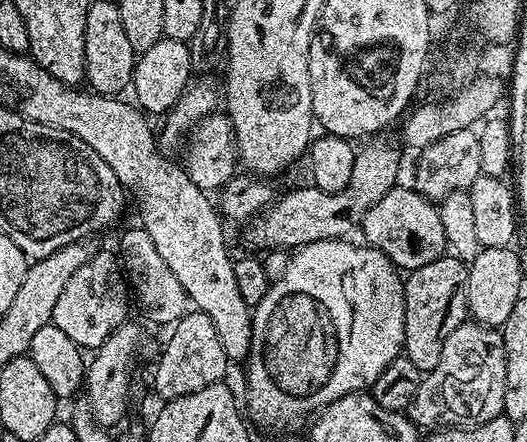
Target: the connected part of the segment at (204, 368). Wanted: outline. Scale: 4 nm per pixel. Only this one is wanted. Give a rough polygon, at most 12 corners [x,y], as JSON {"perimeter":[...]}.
{"perimeter":[[211,316],[169,331],[153,390],[161,400],[215,384],[231,360]]}

